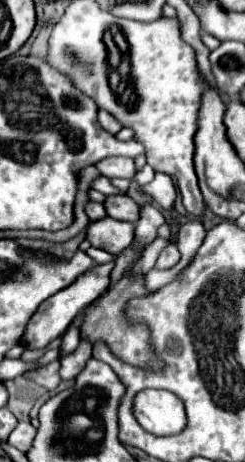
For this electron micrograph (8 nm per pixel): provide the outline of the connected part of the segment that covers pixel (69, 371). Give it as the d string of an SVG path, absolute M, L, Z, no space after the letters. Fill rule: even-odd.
M81 339L79 347L73 353L59 359L59 363L61 363L61 367L59 367L61 379L75 379L89 359L91 359L91 345L89 345L87 339Z

